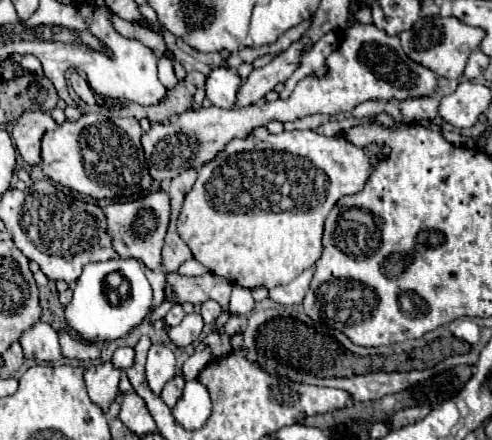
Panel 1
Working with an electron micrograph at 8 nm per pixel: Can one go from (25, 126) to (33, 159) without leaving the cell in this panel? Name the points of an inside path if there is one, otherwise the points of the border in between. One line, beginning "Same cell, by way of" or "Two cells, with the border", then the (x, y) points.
Same cell, by way of (24, 143)

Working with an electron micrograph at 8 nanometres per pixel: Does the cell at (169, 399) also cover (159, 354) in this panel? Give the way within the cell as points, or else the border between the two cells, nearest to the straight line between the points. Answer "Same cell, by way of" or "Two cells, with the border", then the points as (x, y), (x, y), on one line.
Two cells, with the border (160, 396), (162, 389), (164, 388), (164, 385), (170, 379), (172, 379), (172, 377), (175, 377), (179, 372)

